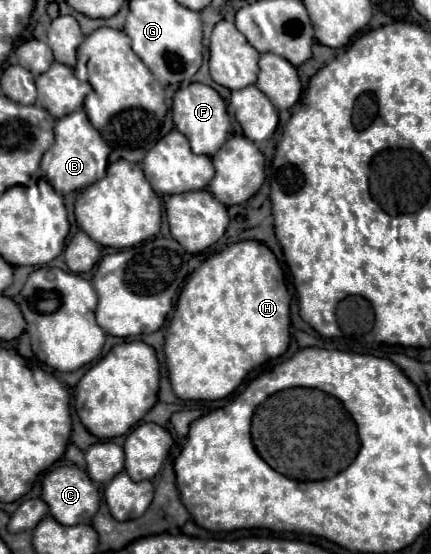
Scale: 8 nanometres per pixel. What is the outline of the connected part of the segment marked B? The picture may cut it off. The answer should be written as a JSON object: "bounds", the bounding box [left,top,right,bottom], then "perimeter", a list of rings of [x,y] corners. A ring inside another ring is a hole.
{"bounds":[41,110,111,194],"perimeter":[[[77,110],[77,112],[71,112],[71,114],[57,120],[55,142],[43,154],[41,170],[47,178],[47,182],[59,194],[69,194],[69,192],[85,188],[85,186],[89,186],[105,176],[109,164],[109,152],[111,152],[109,146],[99,136],[99,132],[95,132],[85,110]]]}

